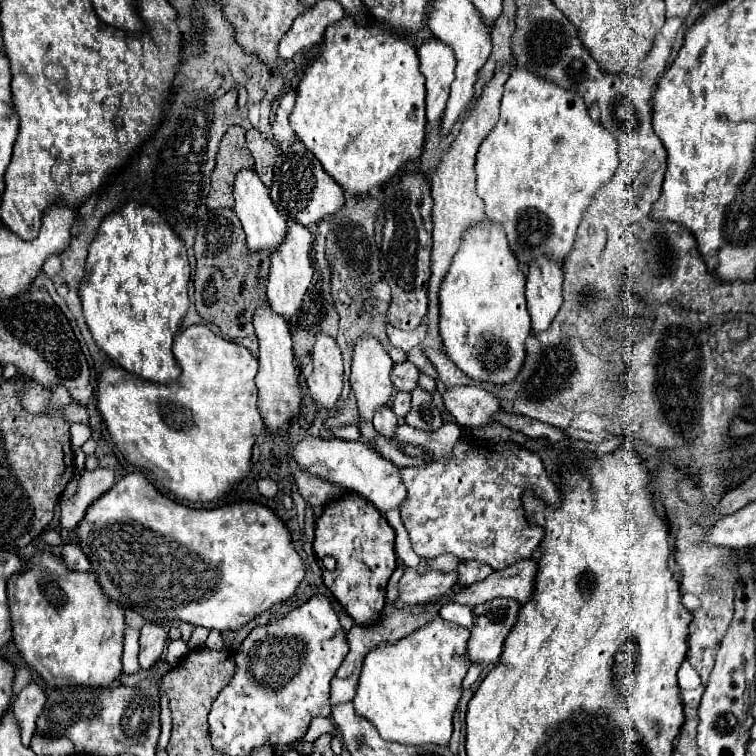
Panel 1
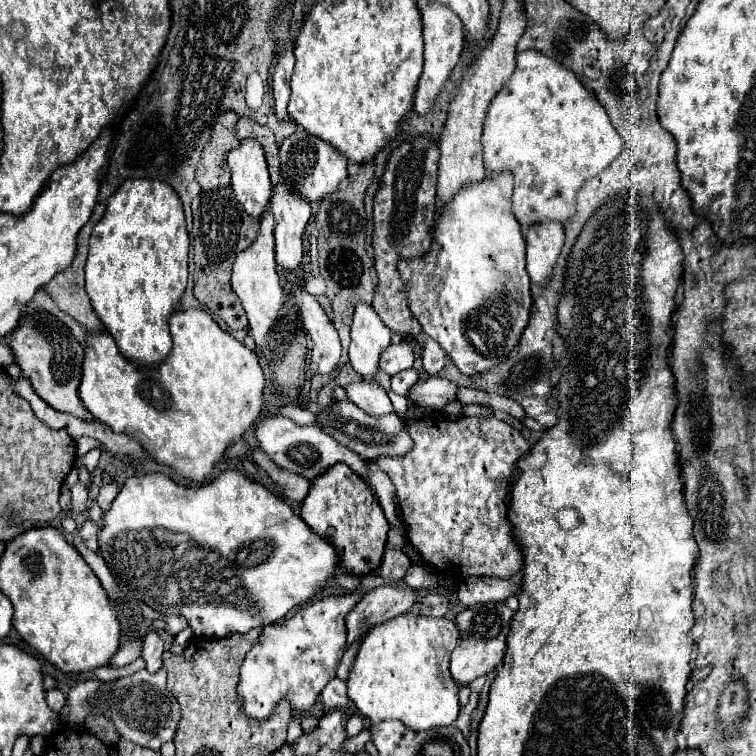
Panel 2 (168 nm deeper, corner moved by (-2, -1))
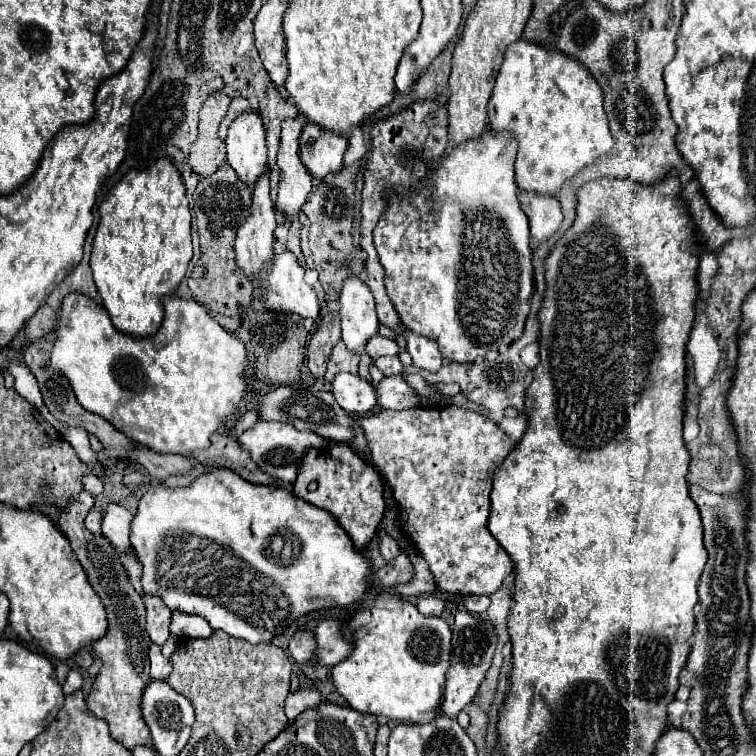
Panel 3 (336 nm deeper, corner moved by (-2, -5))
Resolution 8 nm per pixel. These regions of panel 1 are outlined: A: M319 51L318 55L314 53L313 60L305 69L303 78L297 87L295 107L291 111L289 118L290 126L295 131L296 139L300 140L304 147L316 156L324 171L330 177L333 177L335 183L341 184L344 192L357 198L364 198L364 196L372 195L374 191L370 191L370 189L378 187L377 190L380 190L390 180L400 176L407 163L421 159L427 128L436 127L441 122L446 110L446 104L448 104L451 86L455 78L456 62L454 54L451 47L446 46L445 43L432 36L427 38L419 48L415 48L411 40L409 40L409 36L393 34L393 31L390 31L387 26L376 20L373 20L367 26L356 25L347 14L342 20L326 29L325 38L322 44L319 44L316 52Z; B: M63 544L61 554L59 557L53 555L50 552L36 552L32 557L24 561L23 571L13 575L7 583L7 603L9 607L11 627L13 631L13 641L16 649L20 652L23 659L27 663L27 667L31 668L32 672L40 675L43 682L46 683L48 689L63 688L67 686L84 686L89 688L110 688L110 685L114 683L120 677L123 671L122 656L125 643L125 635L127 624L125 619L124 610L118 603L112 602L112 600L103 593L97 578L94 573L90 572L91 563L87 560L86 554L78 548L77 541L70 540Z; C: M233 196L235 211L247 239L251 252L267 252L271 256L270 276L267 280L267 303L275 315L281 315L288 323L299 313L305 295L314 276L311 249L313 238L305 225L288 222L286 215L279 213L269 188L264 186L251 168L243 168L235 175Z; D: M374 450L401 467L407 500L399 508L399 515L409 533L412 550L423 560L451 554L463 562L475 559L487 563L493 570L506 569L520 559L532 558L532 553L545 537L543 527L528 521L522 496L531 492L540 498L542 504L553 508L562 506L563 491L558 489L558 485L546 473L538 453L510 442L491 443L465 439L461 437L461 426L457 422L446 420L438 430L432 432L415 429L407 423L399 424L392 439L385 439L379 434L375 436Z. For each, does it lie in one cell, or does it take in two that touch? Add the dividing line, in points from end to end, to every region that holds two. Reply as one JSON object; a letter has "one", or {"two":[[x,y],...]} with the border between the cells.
{"A":{"two":[[417,48],[418,69],[424,78],[424,112],[428,126]]},"B":{"two":[[59,557],[70,570],[89,571]]},"C":{"two":[[288,222],[284,241],[270,255]]},"D":{"two":[[461,437],[453,447],[449,458],[432,461],[421,466],[401,468]]}}

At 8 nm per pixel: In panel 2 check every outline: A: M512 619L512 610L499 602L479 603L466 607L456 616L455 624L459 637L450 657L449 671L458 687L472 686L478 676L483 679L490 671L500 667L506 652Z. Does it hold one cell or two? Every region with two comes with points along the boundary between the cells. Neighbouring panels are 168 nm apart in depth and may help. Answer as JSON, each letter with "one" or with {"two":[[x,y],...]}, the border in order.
{"A":"one"}

